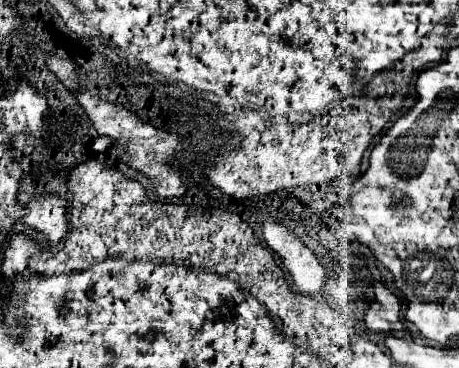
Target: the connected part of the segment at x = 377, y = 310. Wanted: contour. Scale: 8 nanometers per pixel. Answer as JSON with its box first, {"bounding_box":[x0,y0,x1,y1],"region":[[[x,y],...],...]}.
{"bounding_box":[365,282,405,332],"region":[[[375,282],[375,302],[371,302],[365,314],[367,328],[379,332],[397,332],[395,326],[401,326],[403,330],[405,320],[401,316],[401,306],[403,300],[385,282]]]}

